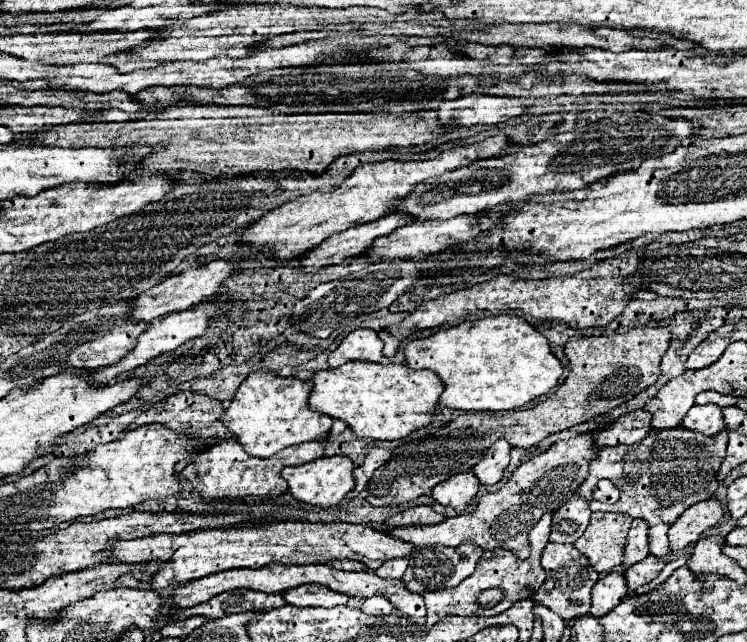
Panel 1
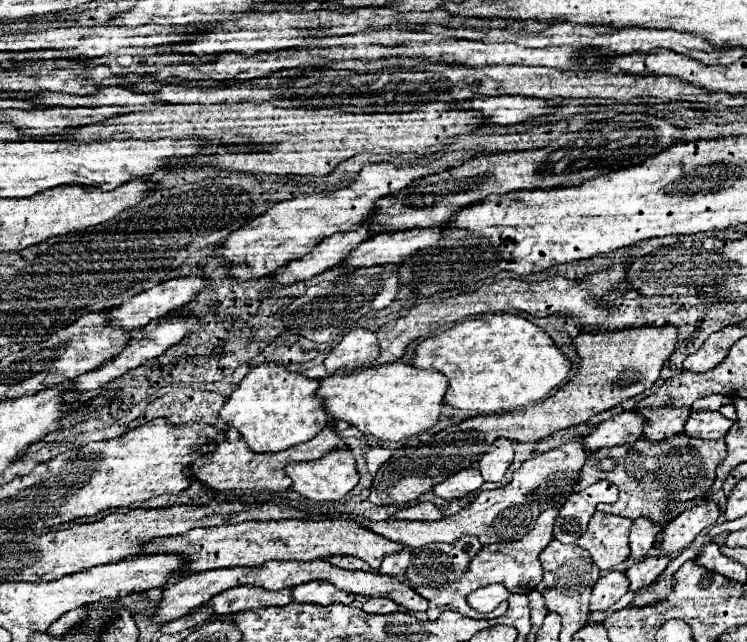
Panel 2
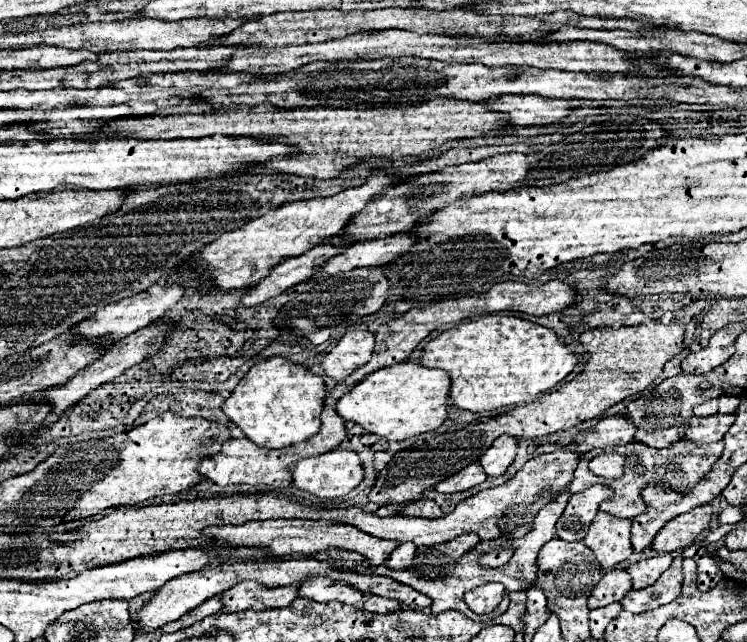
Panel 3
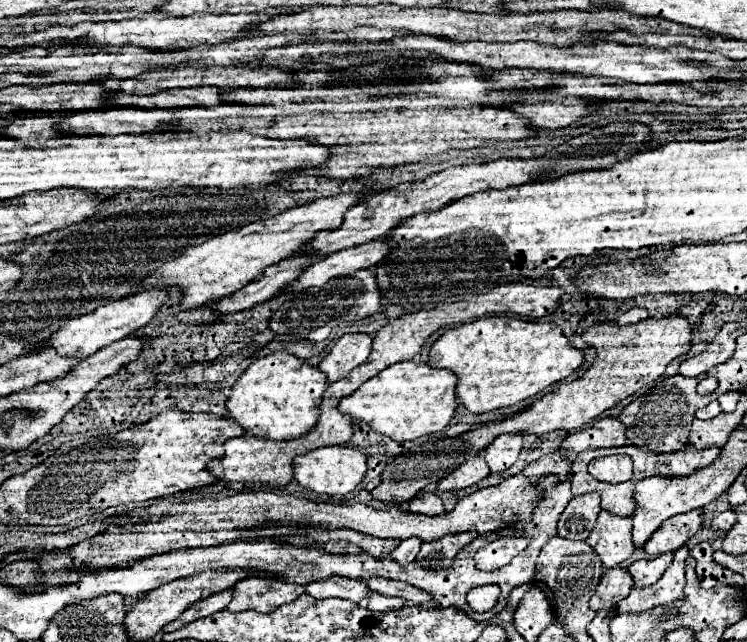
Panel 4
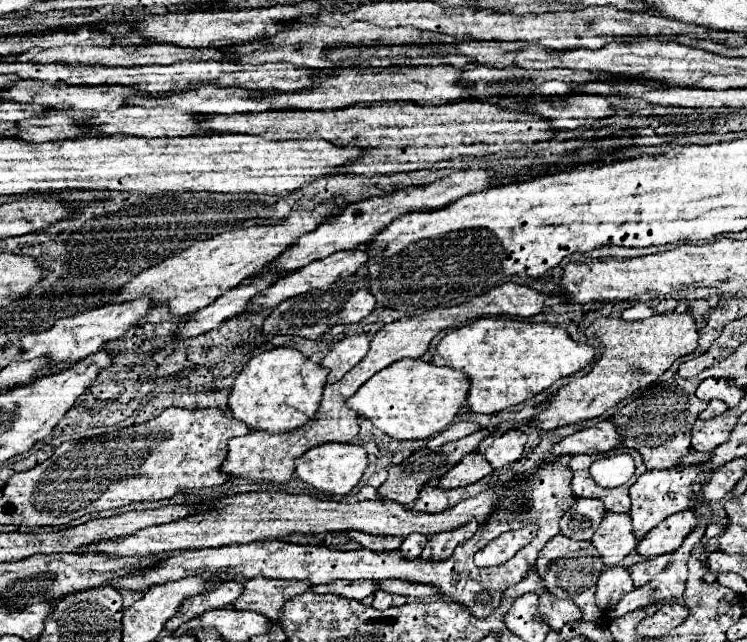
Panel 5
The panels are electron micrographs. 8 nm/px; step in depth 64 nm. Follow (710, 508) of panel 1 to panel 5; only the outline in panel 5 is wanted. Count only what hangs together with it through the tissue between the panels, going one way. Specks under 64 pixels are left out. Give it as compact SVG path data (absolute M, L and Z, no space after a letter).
M690 510L672 514L666 520L662 520L656 528L652 528L652 532L644 536L644 540L638 542L636 552L646 558L670 554L684 542L692 526L694 526L694 514Z

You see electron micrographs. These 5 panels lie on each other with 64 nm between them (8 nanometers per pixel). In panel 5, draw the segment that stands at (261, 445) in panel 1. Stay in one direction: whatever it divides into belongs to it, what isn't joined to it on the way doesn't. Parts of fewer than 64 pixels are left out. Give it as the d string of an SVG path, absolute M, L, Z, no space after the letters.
M274 348L256 354L236 376L228 408L250 430L290 432L306 424L318 410L328 370L294 348Z

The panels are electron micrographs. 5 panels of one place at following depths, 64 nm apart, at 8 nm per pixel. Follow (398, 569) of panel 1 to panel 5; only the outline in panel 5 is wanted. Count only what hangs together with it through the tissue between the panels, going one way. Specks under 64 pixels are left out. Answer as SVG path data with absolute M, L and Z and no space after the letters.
M412 534L412 536L408 536L404 542L402 542L402 546L400 546L400 552L406 556L406 558L418 558L420 556L420 552L424 550L424 544L428 542L428 538L426 536L420 536L420 534Z

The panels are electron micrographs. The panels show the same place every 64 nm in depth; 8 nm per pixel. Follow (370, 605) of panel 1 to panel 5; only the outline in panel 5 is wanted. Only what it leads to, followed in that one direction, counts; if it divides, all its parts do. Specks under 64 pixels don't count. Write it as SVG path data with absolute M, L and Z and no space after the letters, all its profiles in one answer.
M376 592L374 594L374 600L372 600L372 606L376 608L376 610L386 610L386 608L390 608L390 606L402 606L402 604L406 604L408 602L408 598L406 596L396 596L396 594L388 594L388 592Z

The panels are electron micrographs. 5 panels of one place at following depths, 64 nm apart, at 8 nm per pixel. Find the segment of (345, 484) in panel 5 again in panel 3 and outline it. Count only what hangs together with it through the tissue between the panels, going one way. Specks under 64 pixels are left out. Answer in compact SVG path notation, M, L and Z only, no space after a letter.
M336 448L336 450L324 452L320 456L298 460L292 466L292 478L300 490L306 490L318 498L340 498L340 496L346 496L350 490L354 490L362 482L364 468L362 468L362 460L356 452Z

